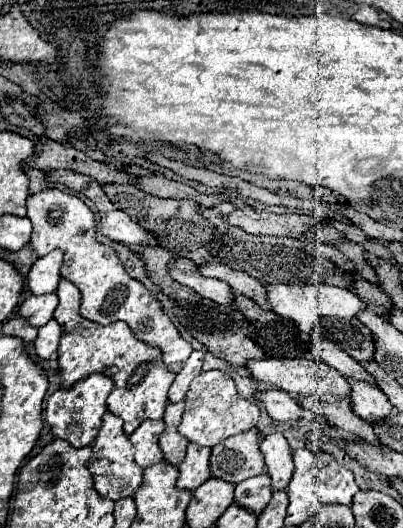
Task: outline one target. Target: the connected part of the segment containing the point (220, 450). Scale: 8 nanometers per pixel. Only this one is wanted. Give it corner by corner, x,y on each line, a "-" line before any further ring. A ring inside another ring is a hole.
256,428
236,434
214,446
210,456
212,478
238,484
246,478
260,476
264,472
264,458
258,446
260,434

